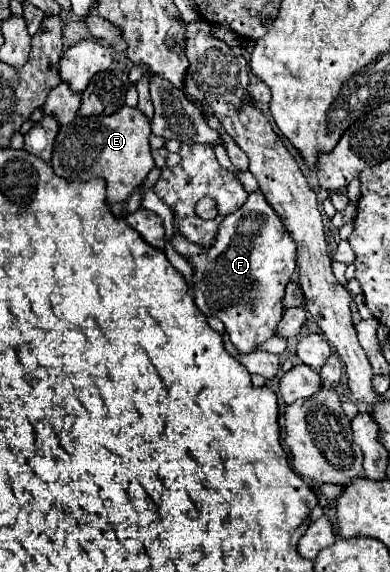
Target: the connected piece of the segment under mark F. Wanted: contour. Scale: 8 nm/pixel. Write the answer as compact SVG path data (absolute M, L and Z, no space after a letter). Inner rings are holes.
M260 191L250 193L246 203L220 223L218 237L208 251L190 243L180 233L174 235L172 245L196 267L192 293L200 311L208 315L208 305L224 305L214 309L214 315L224 323L238 351L240 343L256 345L272 335L274 323L278 323L284 313L284 289L296 271L296 245Z

